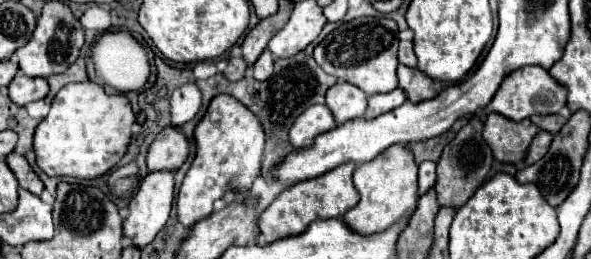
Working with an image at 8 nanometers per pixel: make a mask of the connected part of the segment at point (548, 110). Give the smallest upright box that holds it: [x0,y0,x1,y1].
[484,66,566,120]

